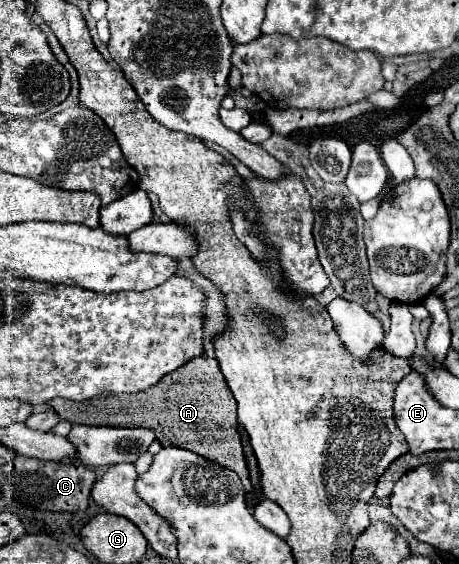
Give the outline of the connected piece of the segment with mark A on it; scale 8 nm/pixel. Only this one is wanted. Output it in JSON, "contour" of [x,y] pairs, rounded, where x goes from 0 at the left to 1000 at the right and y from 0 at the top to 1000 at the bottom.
{"contour":[[[429,633],[386,658],[359,665],[342,683],[294,700],[242,697],[190,711],[150,711],[120,704],[102,711],[107,729],[124,732],[133,746],[211,757],[320,757],[338,764],[355,793],[394,793],[420,800],[503,832],[521,842],[534,867],[547,867],[542,835],[534,824],[521,768],[516,768],[516,715],[490,679],[468,637]]]}

